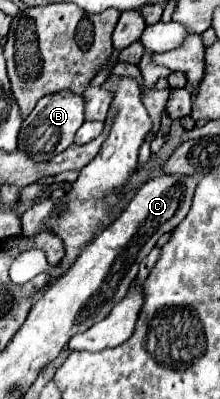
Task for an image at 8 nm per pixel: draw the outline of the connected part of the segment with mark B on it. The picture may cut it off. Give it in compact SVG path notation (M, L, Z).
M63 90L63 92L43 96L33 108L33 112L23 120L23 126L19 132L19 148L23 148L23 152L31 156L31 160L35 162L51 160L73 142L75 132L83 124L83 112L85 112L83 94L73 94L69 90Z

